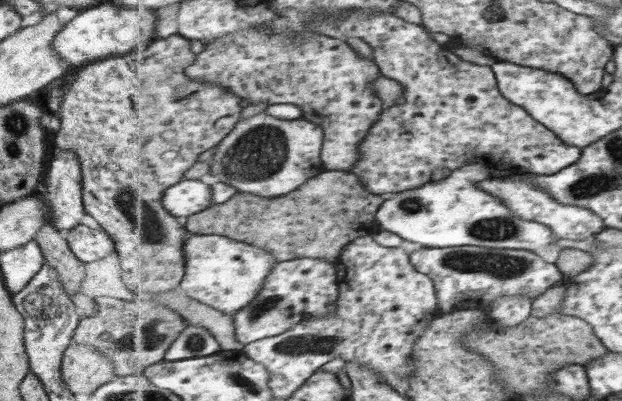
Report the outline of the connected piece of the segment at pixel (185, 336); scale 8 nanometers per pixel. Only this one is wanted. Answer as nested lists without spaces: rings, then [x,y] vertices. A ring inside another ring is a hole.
[[[188,323],[184,332],[168,349],[165,359],[175,361],[187,358],[200,358],[212,356],[222,350],[223,348],[218,339],[207,328]]]

